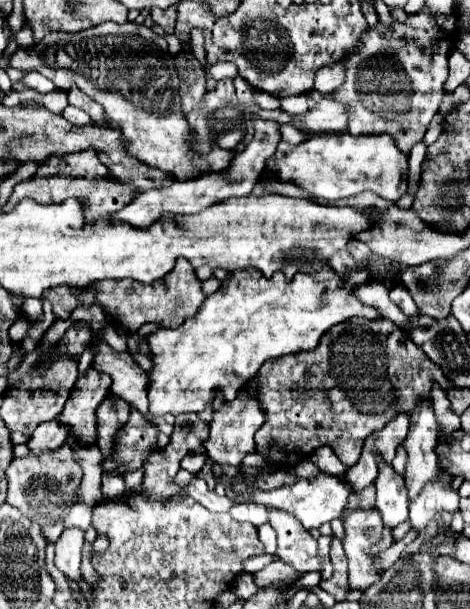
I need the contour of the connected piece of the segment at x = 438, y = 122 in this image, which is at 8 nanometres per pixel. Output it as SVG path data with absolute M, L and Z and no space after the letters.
M436 115L434 119L432 119L432 123L430 123L430 127L428 127L428 131L426 131L426 135L424 135L424 145L432 145L436 139L438 139L438 135L440 135L440 131L442 131L442 123L444 123L444 117L442 115Z

